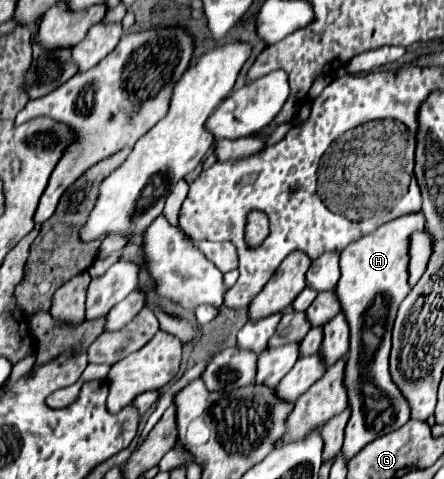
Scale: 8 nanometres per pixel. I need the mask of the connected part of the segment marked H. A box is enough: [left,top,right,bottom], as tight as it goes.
[336,213,424,461]

